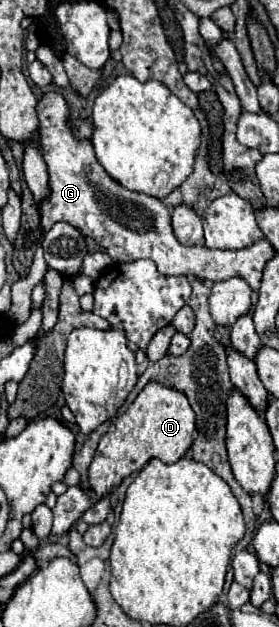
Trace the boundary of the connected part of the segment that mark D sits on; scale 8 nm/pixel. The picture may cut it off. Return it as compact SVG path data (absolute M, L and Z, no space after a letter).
M148 382L128 410L116 418L114 428L102 436L90 464L92 490L98 496L104 496L126 476L144 468L144 464L148 464L152 458L160 458L164 464L174 464L192 446L194 430L196 416L186 394L160 382Z

